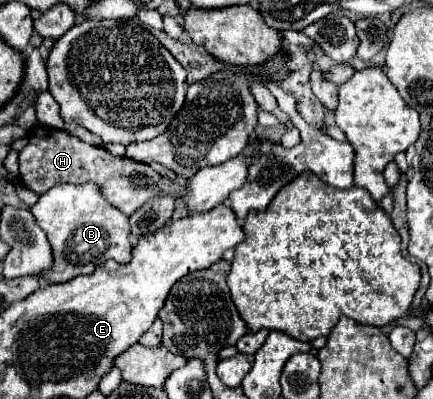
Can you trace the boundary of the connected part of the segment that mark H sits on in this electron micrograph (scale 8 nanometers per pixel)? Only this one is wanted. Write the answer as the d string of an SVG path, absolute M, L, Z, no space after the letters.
M38 128L38 134L30 134L30 142L20 152L20 180L22 184L42 196L54 184L88 184L94 182L100 188L100 194L122 214L132 216L154 192L170 192L178 198L182 184L170 182L148 164L138 164L130 158L118 158L106 152L104 148L90 146L78 138L66 134L64 130Z

